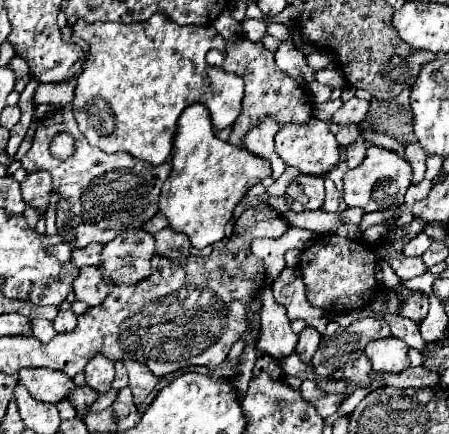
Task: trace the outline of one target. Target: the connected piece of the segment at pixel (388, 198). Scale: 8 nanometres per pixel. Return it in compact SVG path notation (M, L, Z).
M369 147L367 149L367 157L365 161L357 167L345 173L345 203L349 207L361 207L363 211L371 213L371 211L385 211L385 209L393 209L393 207L401 207L403 205L403 197L405 191L411 185L411 165L401 159L397 153L387 151L383 147Z

